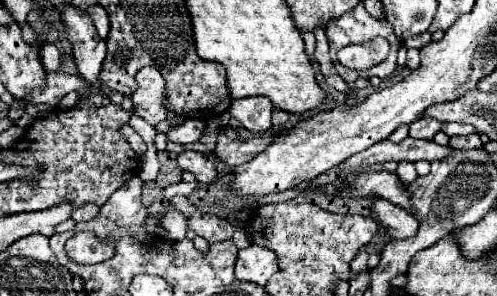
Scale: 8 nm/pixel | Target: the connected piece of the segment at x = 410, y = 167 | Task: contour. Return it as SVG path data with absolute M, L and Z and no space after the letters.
M399 162L399 168L397 168L397 176L401 180L401 184L409 184L417 178L417 172L415 172L415 164L413 162Z

